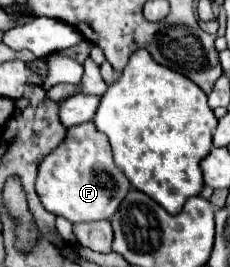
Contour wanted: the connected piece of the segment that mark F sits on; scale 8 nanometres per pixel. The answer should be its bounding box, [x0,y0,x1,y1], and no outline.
[36,122,130,224]

